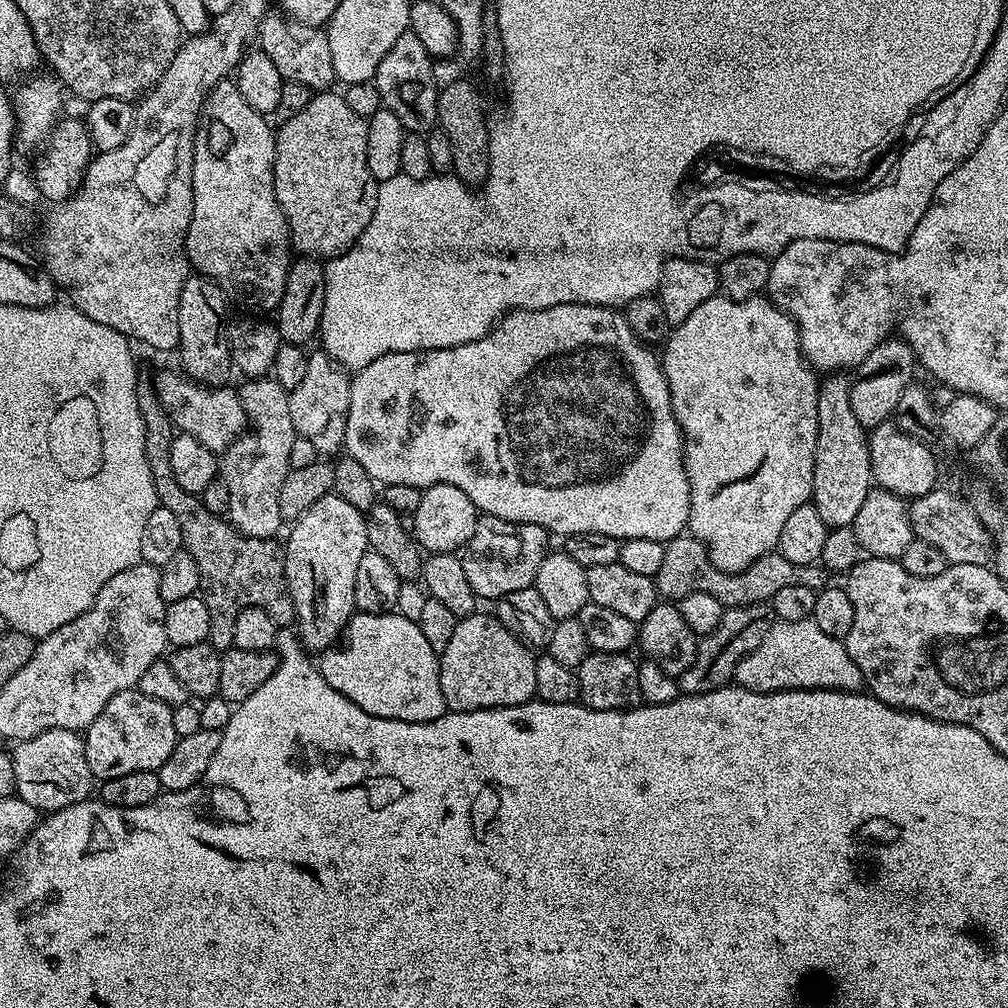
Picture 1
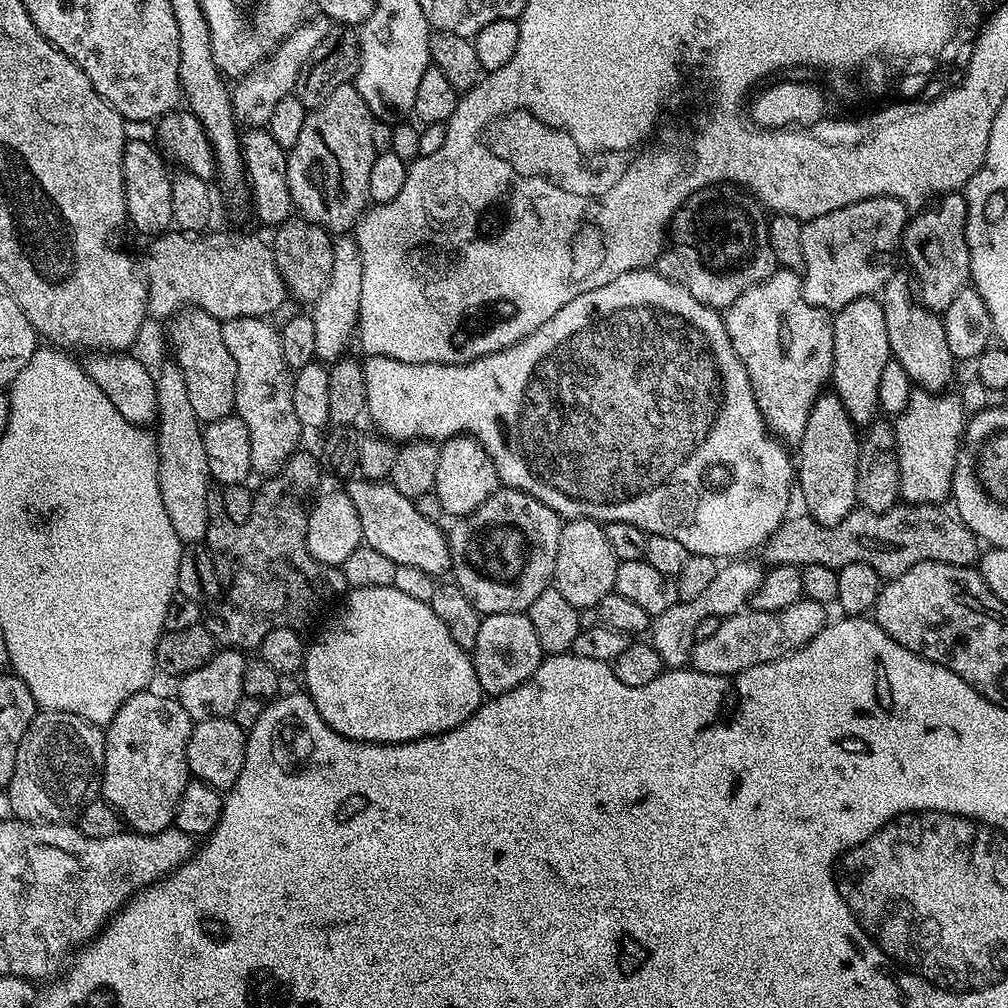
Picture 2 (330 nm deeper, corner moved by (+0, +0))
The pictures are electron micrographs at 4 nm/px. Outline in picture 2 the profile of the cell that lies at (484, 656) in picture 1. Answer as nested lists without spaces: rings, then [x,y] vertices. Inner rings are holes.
[[[507,612],[484,616],[481,619],[478,626],[478,642],[474,642],[470,655],[481,693],[493,697],[506,694],[519,684],[527,682],[534,670],[538,670],[546,653],[538,642],[538,634],[534,634],[534,626],[530,626],[527,614]]]

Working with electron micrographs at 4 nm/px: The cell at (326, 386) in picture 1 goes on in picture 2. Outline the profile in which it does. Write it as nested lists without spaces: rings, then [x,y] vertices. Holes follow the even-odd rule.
[[[344,234],[333,243],[334,270],[330,270],[330,282],[316,299],[310,315],[314,322],[316,360],[331,366],[345,355],[348,343],[353,343],[360,323],[362,302],[362,258],[360,248],[351,235]]]

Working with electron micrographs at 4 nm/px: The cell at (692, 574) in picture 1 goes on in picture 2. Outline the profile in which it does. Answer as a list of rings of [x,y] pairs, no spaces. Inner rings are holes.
[[[933,504],[897,506],[882,514],[854,510],[833,528],[822,526],[807,514],[789,515],[764,541],[762,560],[768,566],[821,564],[837,570],[862,562],[866,566],[874,566],[882,578],[906,574],[906,570],[918,566],[918,562],[975,565],[982,551],[976,533],[955,515],[947,516],[940,511],[944,510]]]

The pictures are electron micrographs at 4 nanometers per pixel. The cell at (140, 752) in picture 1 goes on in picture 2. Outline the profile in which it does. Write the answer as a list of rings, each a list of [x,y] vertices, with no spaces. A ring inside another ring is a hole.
[[[153,690],[135,692],[114,714],[104,732],[104,778],[102,796],[117,812],[131,831],[147,834],[163,832],[173,827],[178,798],[188,784],[190,773],[187,766],[187,740],[194,722],[182,710],[180,701],[171,695],[159,696]]]

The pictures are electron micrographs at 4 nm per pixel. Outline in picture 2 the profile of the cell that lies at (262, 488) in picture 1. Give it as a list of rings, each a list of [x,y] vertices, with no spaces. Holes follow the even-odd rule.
[[[238,317],[222,323],[222,338],[226,338],[226,350],[230,350],[230,358],[234,358],[236,367],[236,407],[235,415],[250,430],[250,460],[252,471],[260,478],[275,476],[287,464],[288,459],[301,447],[300,433],[302,427],[294,410],[294,394],[292,393],[294,372],[288,367],[286,358],[282,358],[280,333],[267,319],[261,317]]]

